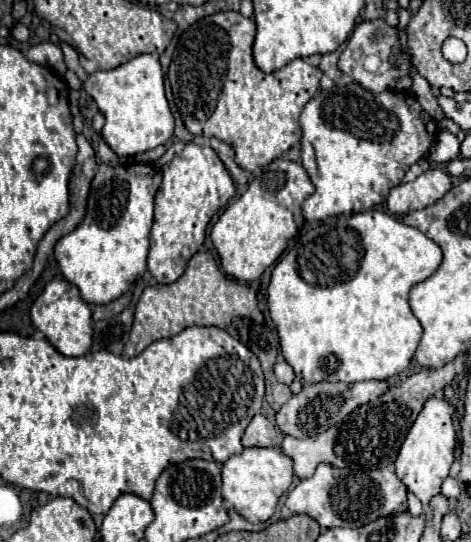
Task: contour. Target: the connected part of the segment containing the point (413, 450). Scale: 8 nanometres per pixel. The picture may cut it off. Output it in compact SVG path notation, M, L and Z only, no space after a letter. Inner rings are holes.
M431 397L423 405L421 413L417 415L413 427L409 429L407 439L403 441L399 455L395 459L395 473L397 477L407 485L407 489L421 499L421 503L427 507L427 503L439 493L443 479L449 475L449 467L455 459L455 431L453 431L453 417L455 407L441 399Z

